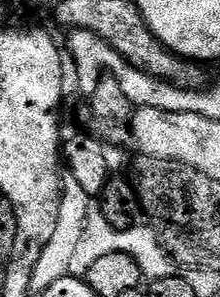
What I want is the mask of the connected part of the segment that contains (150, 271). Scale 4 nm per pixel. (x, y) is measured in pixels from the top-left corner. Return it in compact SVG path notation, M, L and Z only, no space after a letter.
M91 199L87 205L87 214L86 218L83 219L82 230L79 231L78 243L74 246L74 252L71 254L70 266L68 267L70 276L84 278L99 257L109 255L112 252L129 254L139 265L142 276L146 280L154 281L159 278L178 276L179 267L170 260L158 243L157 233L154 232L152 226L141 223L129 229L117 229L107 223L106 217L101 213L100 202Z

